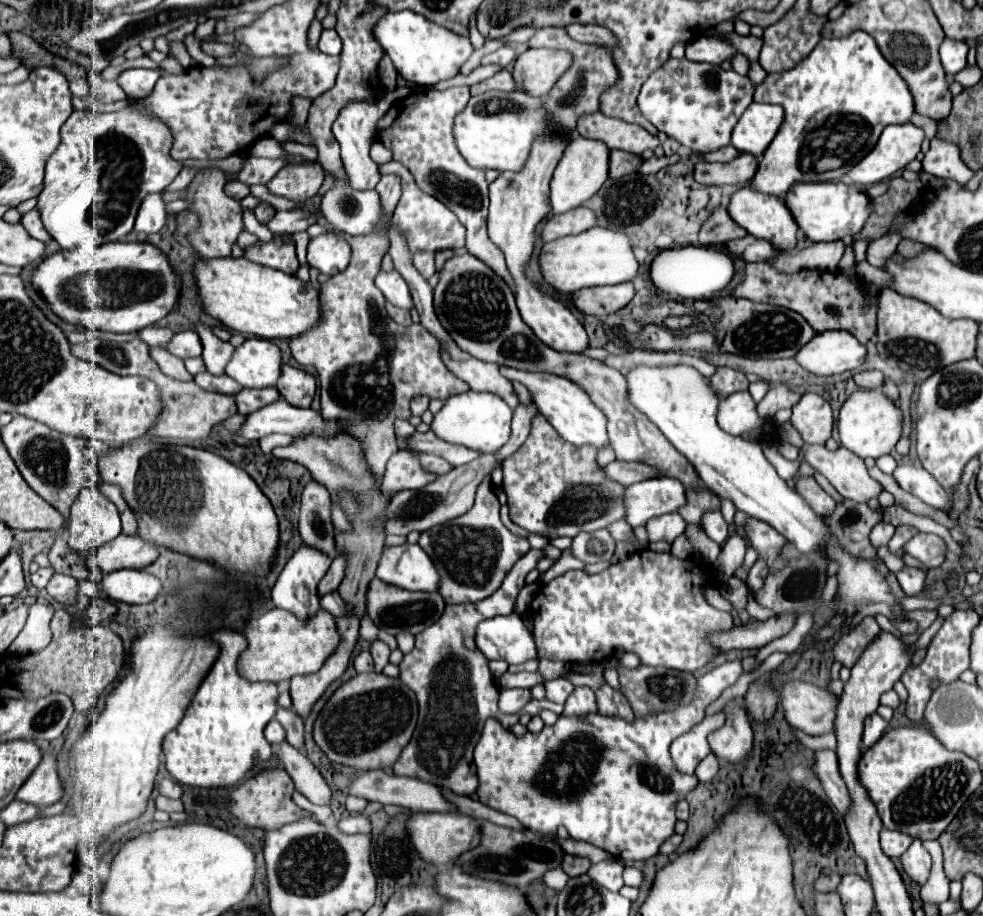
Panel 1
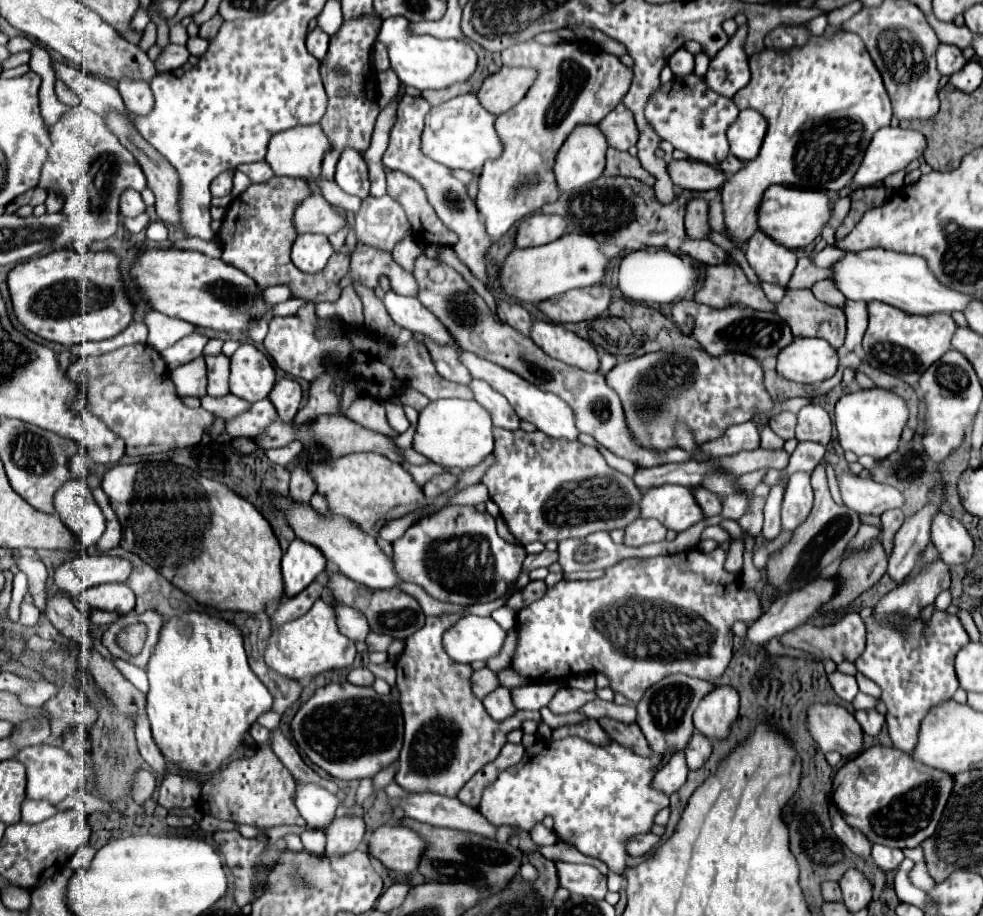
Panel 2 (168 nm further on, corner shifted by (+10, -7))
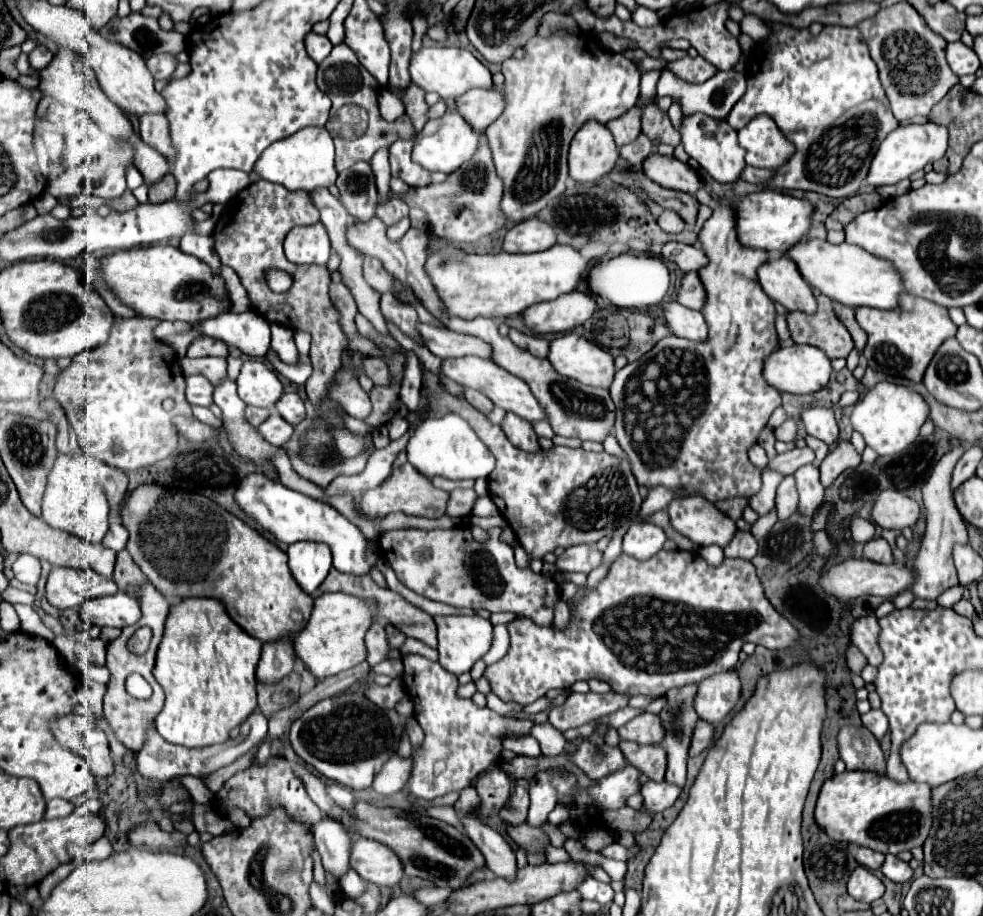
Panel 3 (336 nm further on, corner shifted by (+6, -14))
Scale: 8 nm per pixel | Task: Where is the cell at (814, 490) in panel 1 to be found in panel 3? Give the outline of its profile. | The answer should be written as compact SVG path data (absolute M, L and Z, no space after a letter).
M802 466L800 470L794 472L800 502L798 502L798 514L804 516L814 516L820 504L824 502L824 488L818 480L818 468L816 466Z

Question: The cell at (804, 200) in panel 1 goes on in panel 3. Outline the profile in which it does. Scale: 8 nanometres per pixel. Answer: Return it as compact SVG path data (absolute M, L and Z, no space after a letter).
M770 188L740 198L736 202L736 210L738 210L740 242L744 246L762 248L766 252L780 252L780 254L786 254L792 246L806 240L814 216L814 206L810 202Z

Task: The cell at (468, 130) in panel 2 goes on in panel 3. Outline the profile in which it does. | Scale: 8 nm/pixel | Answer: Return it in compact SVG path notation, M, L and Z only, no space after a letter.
M448 110L444 116L432 118L432 120L426 122L422 132L416 136L412 160L418 162L420 166L424 166L430 172L438 170L438 172L452 174L464 162L474 158L474 154L480 146L480 138L484 138L484 132L472 130L472 126L468 126L468 122L464 122L464 118L460 118L460 114L456 114L456 110Z

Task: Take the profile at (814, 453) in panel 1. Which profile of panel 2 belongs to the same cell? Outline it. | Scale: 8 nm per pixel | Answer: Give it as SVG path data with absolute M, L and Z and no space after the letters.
M850 471L838 477L838 487L846 507L858 515L882 515L888 509L900 509L904 505L902 493L892 485L876 483Z

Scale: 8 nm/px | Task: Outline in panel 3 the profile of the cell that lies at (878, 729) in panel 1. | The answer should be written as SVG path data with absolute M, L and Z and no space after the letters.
M870 710L862 714L862 724L880 740L888 732L888 718L882 710Z

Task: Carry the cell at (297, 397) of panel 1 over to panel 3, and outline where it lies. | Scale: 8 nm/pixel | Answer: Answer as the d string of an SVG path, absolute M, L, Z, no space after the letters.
M296 392L282 394L282 398L276 402L276 410L278 410L280 416L282 416L288 424L292 424L292 426L300 424L300 422L304 420L304 416L306 416L306 412L304 412L304 402L300 400L300 396L298 396Z

